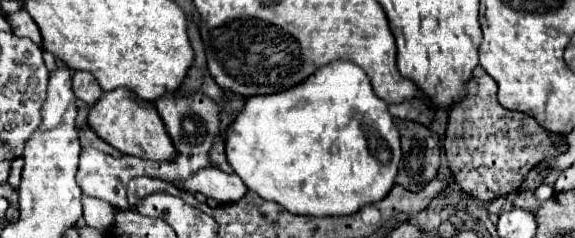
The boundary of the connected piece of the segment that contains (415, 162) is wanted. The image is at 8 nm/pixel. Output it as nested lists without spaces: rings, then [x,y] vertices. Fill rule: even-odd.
[[[394,121],[402,139],[402,163],[398,167],[396,185],[408,191],[422,191],[430,183],[440,167],[440,139],[438,135],[414,121]]]

